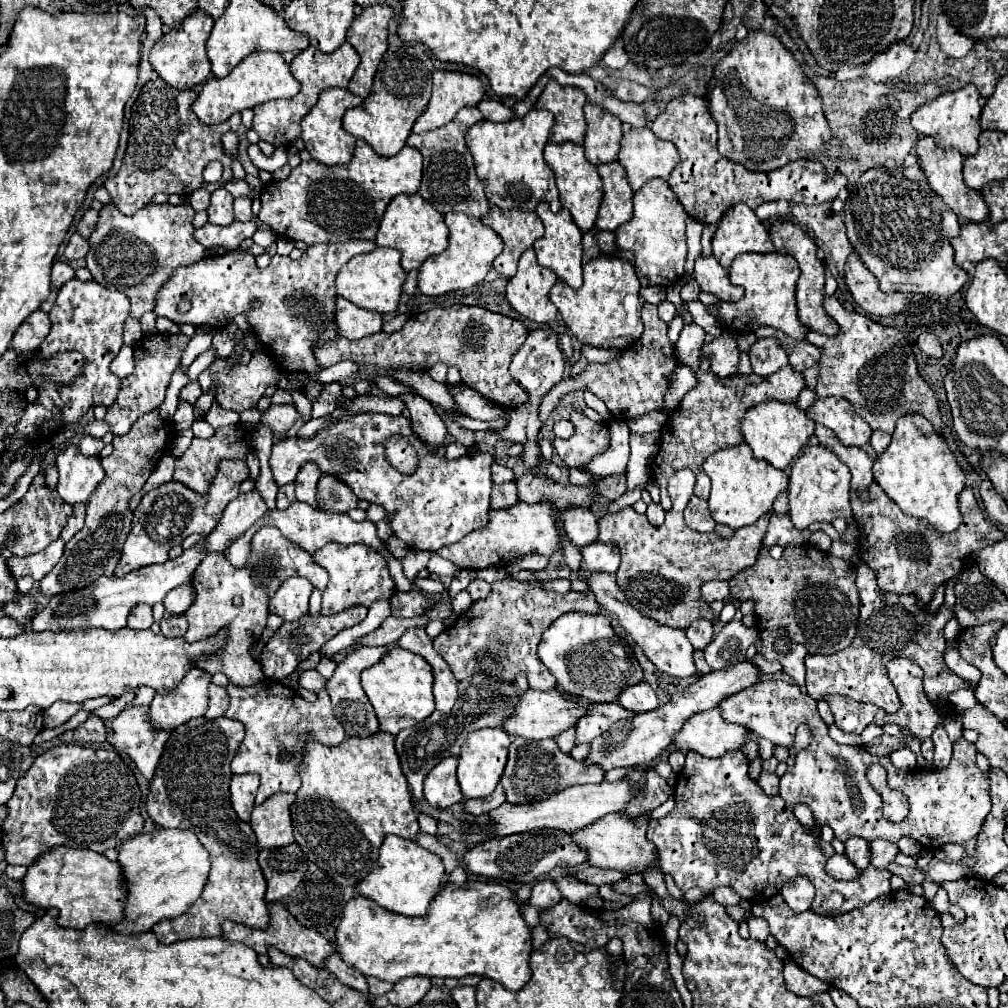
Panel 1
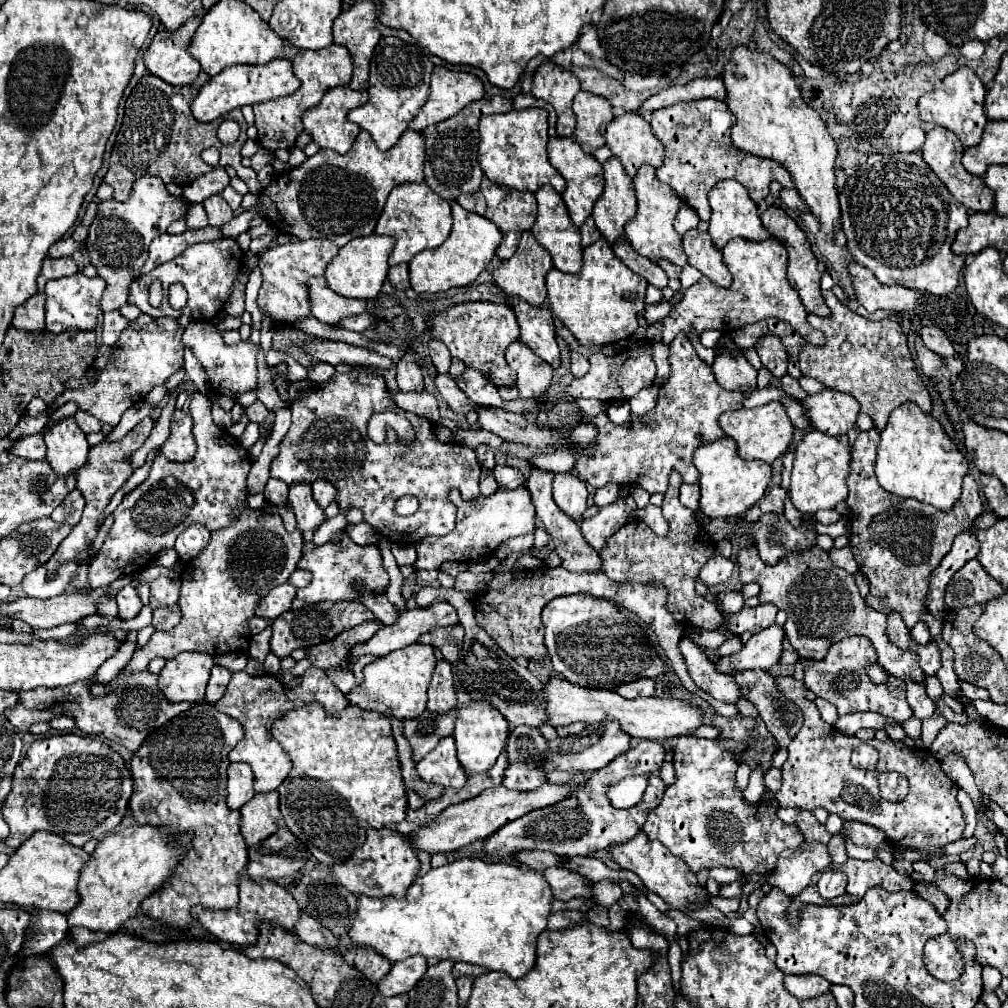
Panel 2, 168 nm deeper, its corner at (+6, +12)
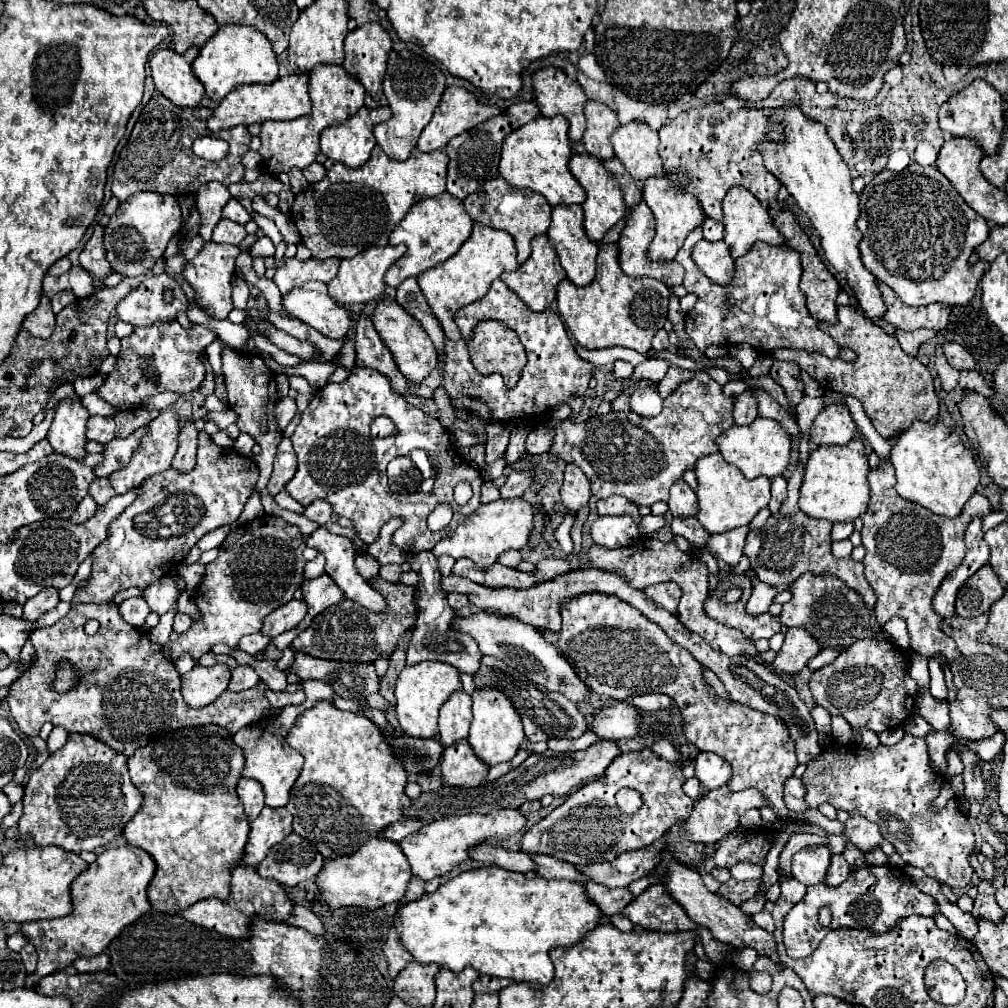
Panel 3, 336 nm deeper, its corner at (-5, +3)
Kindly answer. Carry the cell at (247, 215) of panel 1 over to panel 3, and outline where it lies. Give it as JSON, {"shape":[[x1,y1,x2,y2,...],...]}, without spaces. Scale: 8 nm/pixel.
{"shape":[[230,199,226,205,224,205,224,215,226,219,232,219,236,223,248,223,250,221,250,213,246,211,246,207,238,201,238,199]]}

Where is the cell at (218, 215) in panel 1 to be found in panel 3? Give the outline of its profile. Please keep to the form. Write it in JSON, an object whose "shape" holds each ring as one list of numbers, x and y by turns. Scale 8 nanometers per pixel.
{"shape":[[220,219,220,223,216,225,216,231,214,231,214,235,212,235,212,241,214,241,214,243,230,243,230,245,238,245,244,237,246,237,244,225,236,223,236,221]]}

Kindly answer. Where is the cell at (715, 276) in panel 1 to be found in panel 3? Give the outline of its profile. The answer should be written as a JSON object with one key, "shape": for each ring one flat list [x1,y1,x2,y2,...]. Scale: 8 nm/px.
{"shape":[[706,239,698,241,692,249,692,259,704,271,704,275,710,277,710,281,718,285,732,283,734,259,730,257,730,251,724,241,716,241,716,243,710,243]]}

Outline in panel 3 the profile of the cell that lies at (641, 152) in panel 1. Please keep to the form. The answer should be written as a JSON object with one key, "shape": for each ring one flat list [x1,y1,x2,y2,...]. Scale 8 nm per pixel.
{"shape":[[646,123,620,125,610,137,616,157,626,171,636,179,638,189,644,187,648,177,662,177,662,159,658,155,658,133]]}

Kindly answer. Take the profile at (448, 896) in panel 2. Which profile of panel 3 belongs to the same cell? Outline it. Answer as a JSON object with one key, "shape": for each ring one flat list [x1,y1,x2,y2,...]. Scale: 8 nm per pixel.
{"shape":[[498,865,464,871,454,879,440,885,434,893,424,893,420,899,402,905,394,915,392,923,400,935,400,943,414,957,414,961,426,965,446,965,446,969,458,973,464,967,472,967,482,975,508,977,512,981,540,983,552,981,552,961,548,951,556,945,574,945,584,933,596,927,600,909,586,897,582,883,556,881,556,879,528,879,522,873,506,871]]}

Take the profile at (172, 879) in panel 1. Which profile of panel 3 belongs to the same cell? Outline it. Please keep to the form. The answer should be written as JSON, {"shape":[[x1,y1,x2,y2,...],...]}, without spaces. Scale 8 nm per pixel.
{"shape":[[122,845,114,849,104,849,98,859,76,877,72,883,72,899,74,899,74,911,68,917,62,919,50,919,50,921,32,921,22,923,22,933,28,937,30,943,34,943,38,951,38,969,36,973,40,977,64,969,70,965,76,955,92,957,102,953,116,935,142,915,150,911,146,889,152,881,152,875,156,873,154,859,140,847,134,845]]}

